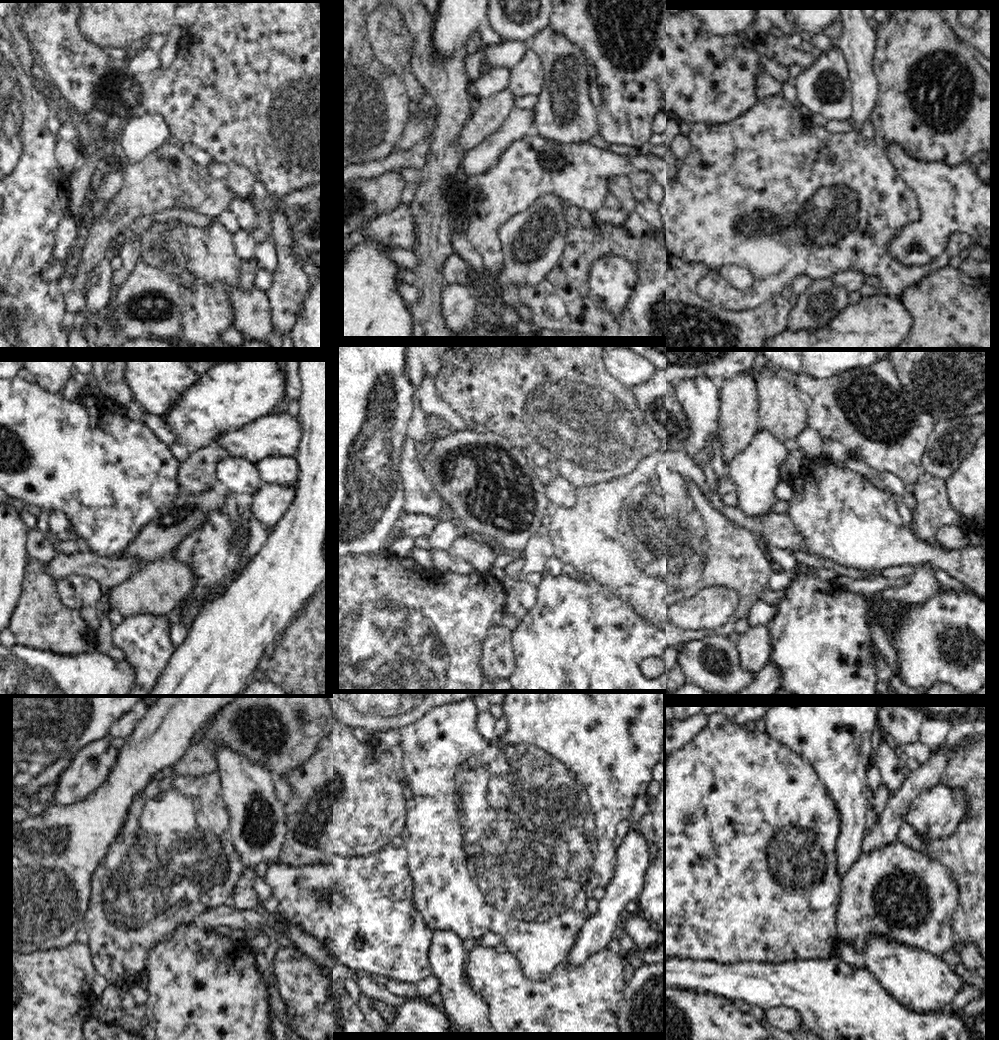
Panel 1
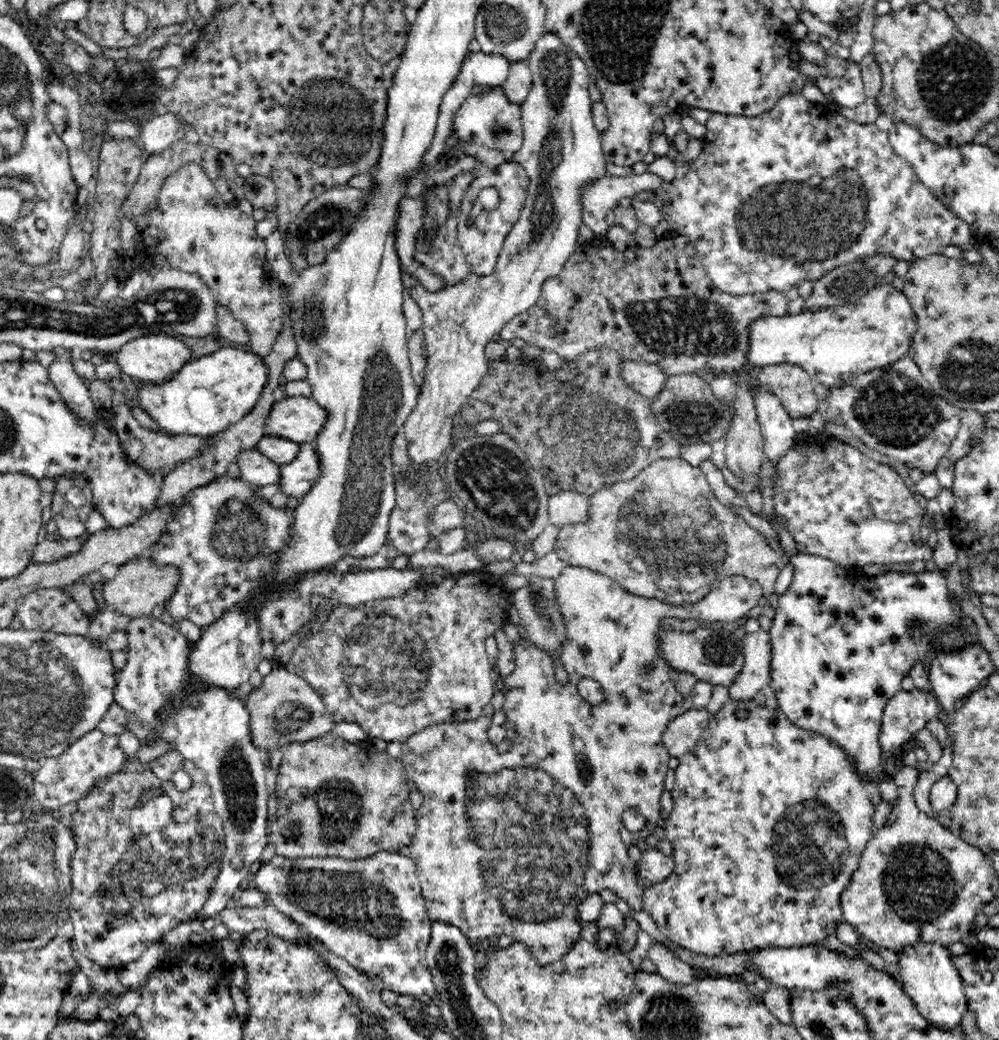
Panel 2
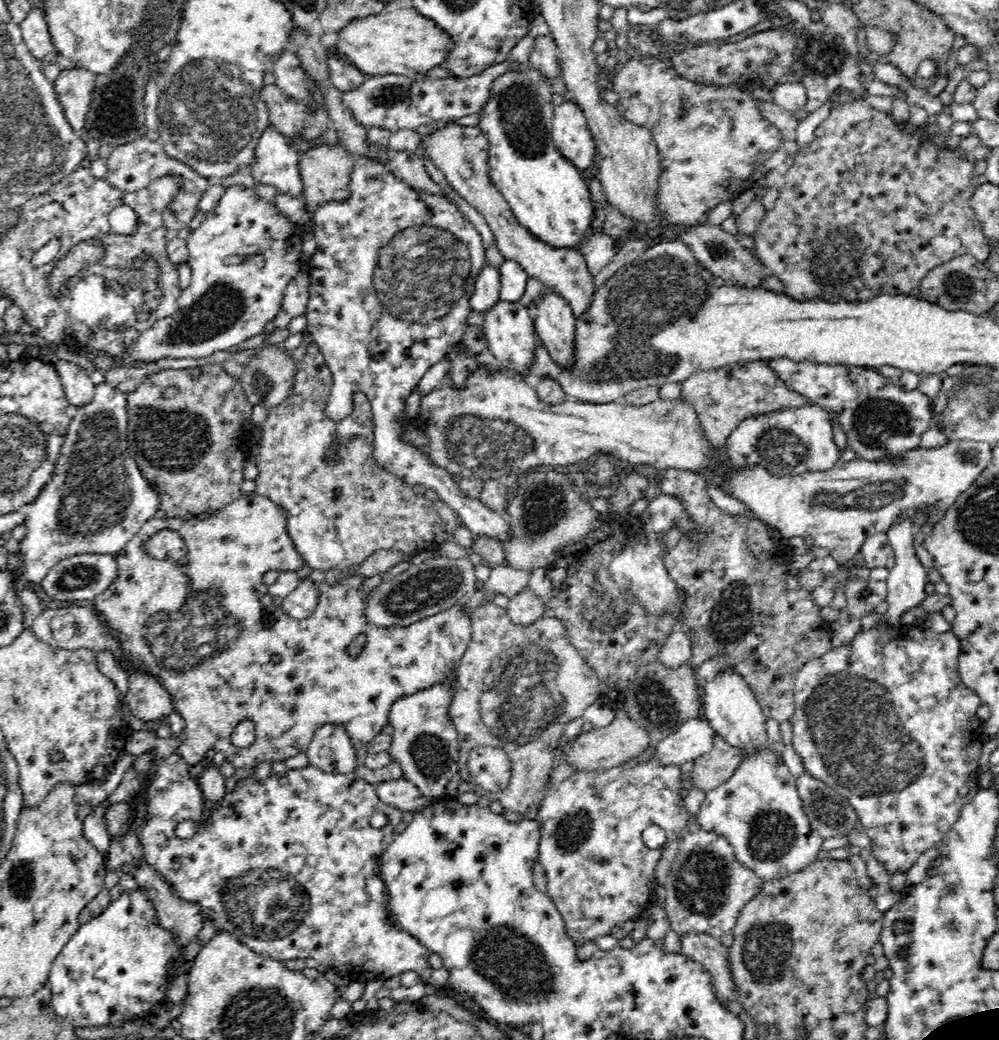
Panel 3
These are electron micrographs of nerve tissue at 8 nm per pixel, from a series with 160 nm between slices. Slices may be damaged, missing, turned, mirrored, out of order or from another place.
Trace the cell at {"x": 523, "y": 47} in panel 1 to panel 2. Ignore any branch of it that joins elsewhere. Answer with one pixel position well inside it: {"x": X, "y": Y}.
{"x": 479, "y": 69}

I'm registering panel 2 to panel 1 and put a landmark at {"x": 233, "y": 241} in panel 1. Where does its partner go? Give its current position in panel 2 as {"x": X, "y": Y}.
{"x": 246, "y": 238}

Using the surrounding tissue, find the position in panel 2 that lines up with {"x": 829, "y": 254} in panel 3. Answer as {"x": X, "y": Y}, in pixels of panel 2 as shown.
{"x": 326, "y": 134}

